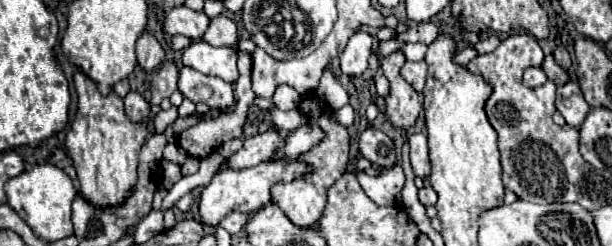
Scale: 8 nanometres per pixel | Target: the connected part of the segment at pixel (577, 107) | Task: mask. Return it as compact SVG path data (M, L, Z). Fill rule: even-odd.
M568 80L566 84L556 88L556 110L566 118L566 122L570 126L578 128L582 124L590 106L584 100L576 80Z

